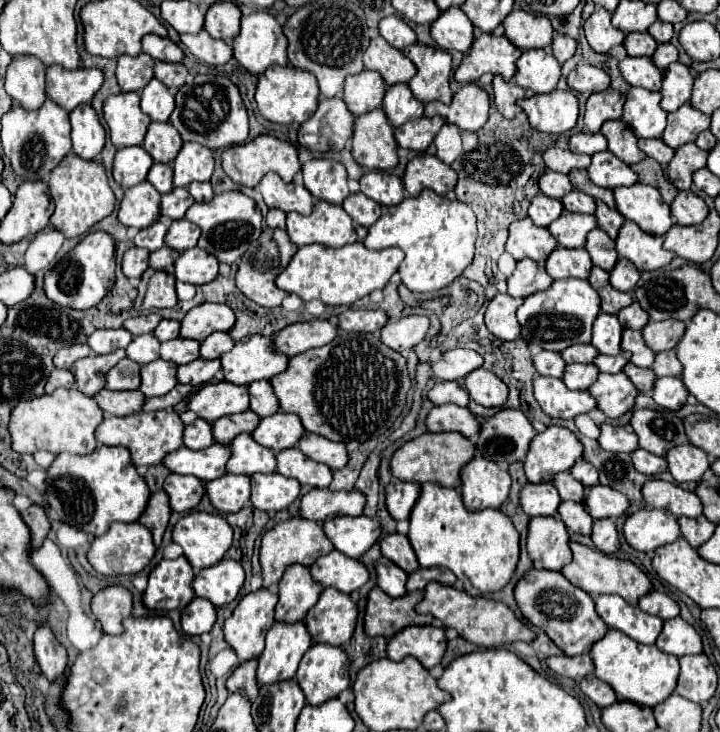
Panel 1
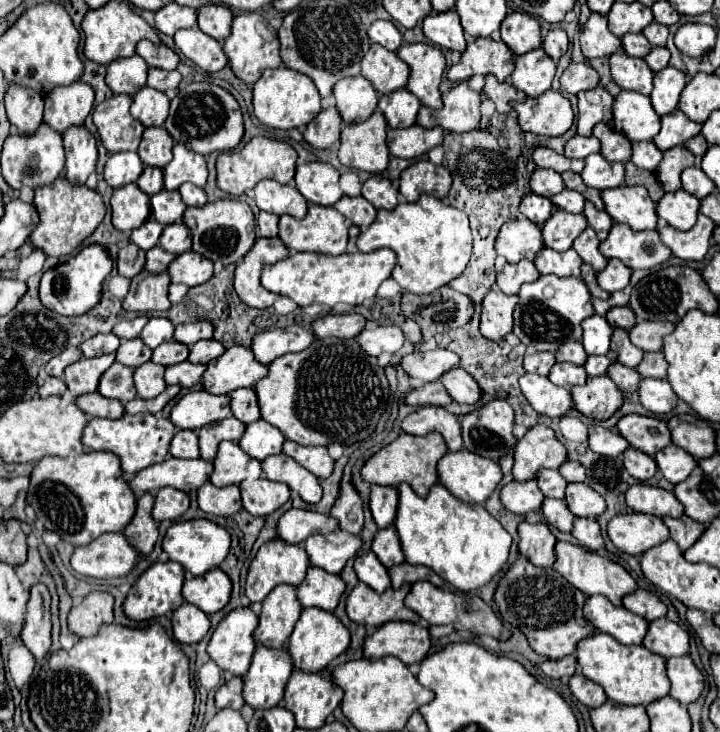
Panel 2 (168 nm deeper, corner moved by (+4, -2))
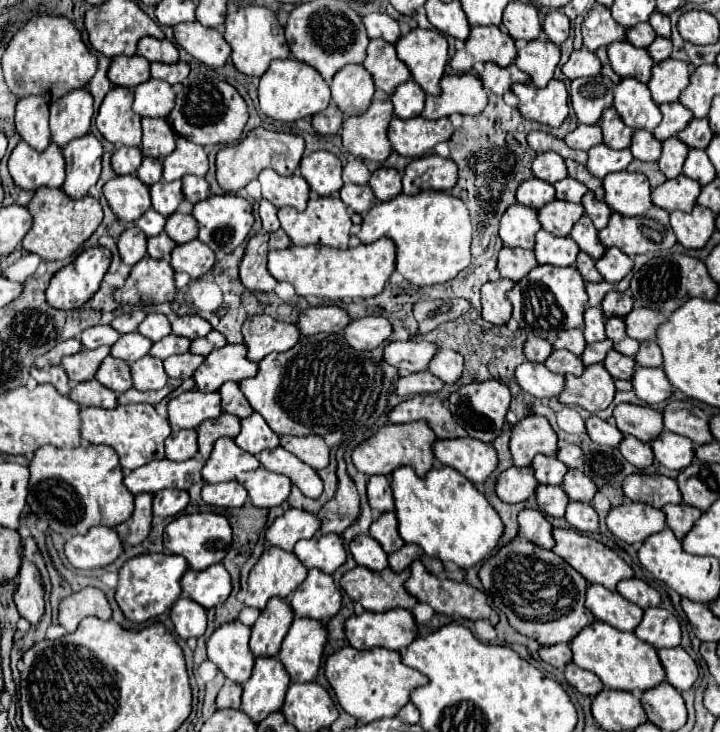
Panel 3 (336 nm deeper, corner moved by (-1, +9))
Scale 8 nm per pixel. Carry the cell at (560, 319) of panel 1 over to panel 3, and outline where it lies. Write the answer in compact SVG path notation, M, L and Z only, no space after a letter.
M538 265L526 277L514 283L514 289L508 293L508 301L514 311L512 317L518 321L520 331L528 337L542 337L546 341L554 341L556 333L562 329L582 327L584 311L588 307L588 295L584 289L584 279L574 267L554 267L554 265Z

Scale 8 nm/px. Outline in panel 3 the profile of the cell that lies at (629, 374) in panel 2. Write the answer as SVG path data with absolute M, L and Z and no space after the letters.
M610 349L610 353L604 359L604 367L608 369L608 373L614 379L630 379L636 363L634 363L634 357L626 357L626 355Z

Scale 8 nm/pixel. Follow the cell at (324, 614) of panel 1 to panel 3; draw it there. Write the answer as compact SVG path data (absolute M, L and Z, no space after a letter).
M294 619L278 653L278 659L286 665L292 683L316 679L326 635L328 633L320 621Z

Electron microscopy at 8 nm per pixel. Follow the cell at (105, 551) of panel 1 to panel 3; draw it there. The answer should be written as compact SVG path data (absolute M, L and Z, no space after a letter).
M94 527L86 535L74 535L64 543L64 555L74 569L94 569L116 561L122 541L112 527Z

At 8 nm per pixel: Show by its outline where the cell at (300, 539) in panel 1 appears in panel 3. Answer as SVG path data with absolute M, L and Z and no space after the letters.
M266 547L250 571L246 605L262 611L272 597L286 599L306 579L306 573L308 571L294 553Z

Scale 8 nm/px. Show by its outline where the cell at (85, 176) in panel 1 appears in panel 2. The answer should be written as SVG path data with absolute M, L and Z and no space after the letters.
M61 176L45 188L35 188L33 204L37 206L41 220L29 240L47 256L71 254L89 234L93 234L93 230L101 224L105 216L105 204L97 190L85 184L69 184L69 180L63 180Z

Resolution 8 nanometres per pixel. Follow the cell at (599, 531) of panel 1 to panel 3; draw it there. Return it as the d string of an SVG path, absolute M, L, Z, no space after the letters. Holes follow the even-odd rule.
M570 501L566 507L566 515L564 519L578 531L582 533L592 533L598 529L598 515L592 509L590 503L582 503L582 501ZM584 527L594 527L592 531L586 531Z

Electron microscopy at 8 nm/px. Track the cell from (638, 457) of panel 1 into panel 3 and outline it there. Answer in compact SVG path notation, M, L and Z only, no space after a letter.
M630 435L624 437L624 439L620 441L618 449L620 449L622 457L626 457L626 461L630 461L630 463L632 463L634 467L638 467L638 469L646 469L646 467L650 467L652 461L654 461L654 453L652 453L650 445L638 441L636 437L630 437Z

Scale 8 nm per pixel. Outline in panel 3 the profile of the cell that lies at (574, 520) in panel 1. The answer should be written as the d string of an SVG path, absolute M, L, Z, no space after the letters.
M538 485L536 489L536 501L542 513L552 517L564 517L568 497L562 487L550 487L550 485Z

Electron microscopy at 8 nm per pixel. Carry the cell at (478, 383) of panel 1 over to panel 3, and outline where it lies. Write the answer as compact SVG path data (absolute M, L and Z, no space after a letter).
M438 349L428 365L428 371L434 373L444 383L456 383L460 379L462 369L464 369L462 355L450 349Z

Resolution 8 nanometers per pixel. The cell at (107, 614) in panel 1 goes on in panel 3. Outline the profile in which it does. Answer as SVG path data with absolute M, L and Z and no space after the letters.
M86 587L86 589L82 589L78 593L72 593L66 599L62 599L60 611L58 611L58 623L68 633L74 633L78 623L88 615L94 615L102 621L112 617L112 609L106 601L106 595L100 589Z

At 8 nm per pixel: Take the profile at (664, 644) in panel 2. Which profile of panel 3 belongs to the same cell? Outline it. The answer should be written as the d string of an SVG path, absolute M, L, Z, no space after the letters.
M662 607L646 609L644 617L638 623L638 627L634 629L634 633L642 641L654 645L656 649L676 647L676 645L680 645L680 637L682 637L678 619Z

